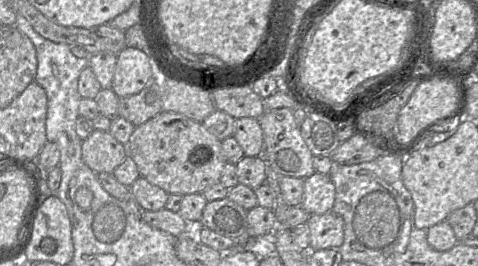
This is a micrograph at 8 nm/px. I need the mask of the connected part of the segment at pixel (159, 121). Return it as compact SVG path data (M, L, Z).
M162 111L147 122L136 126L125 146L127 156L135 162L140 176L168 194L202 193L208 186L219 182L227 162L223 155L221 141L216 136L210 133L201 122L174 112Z

